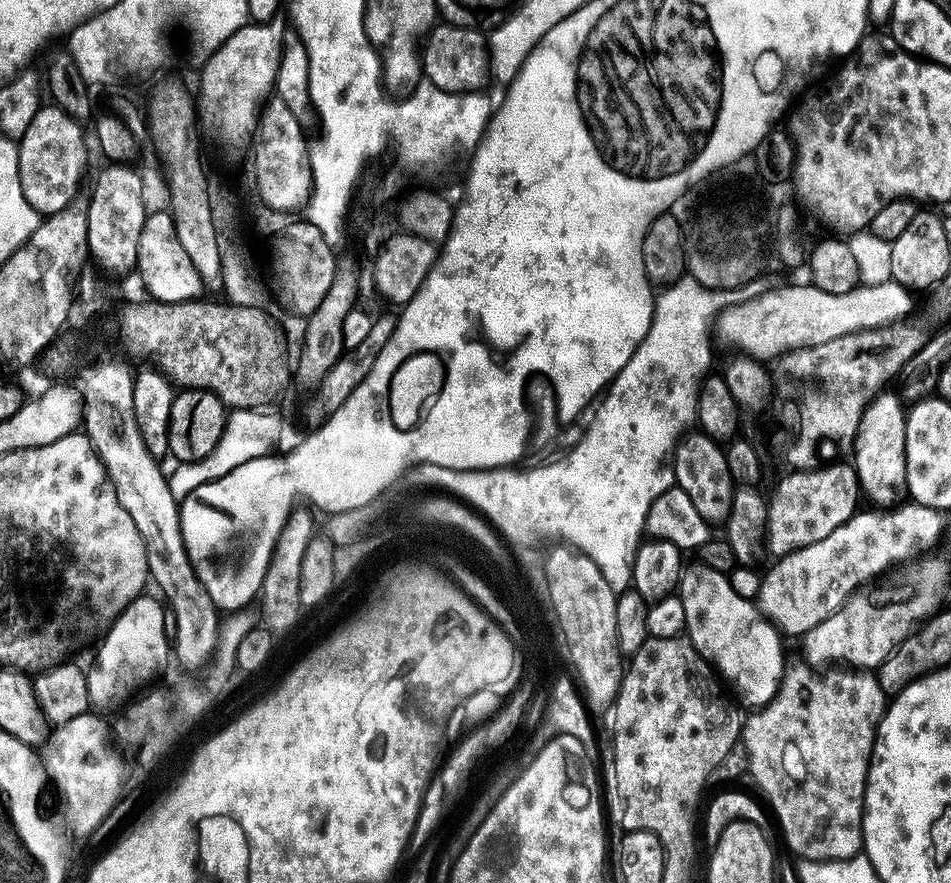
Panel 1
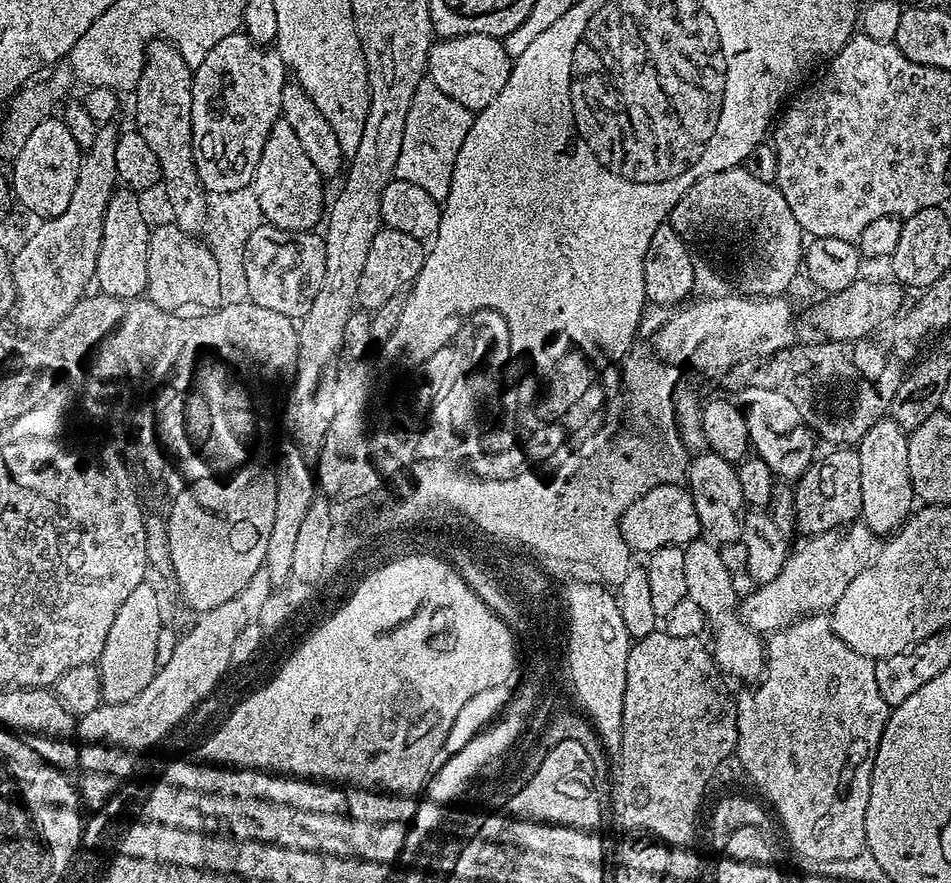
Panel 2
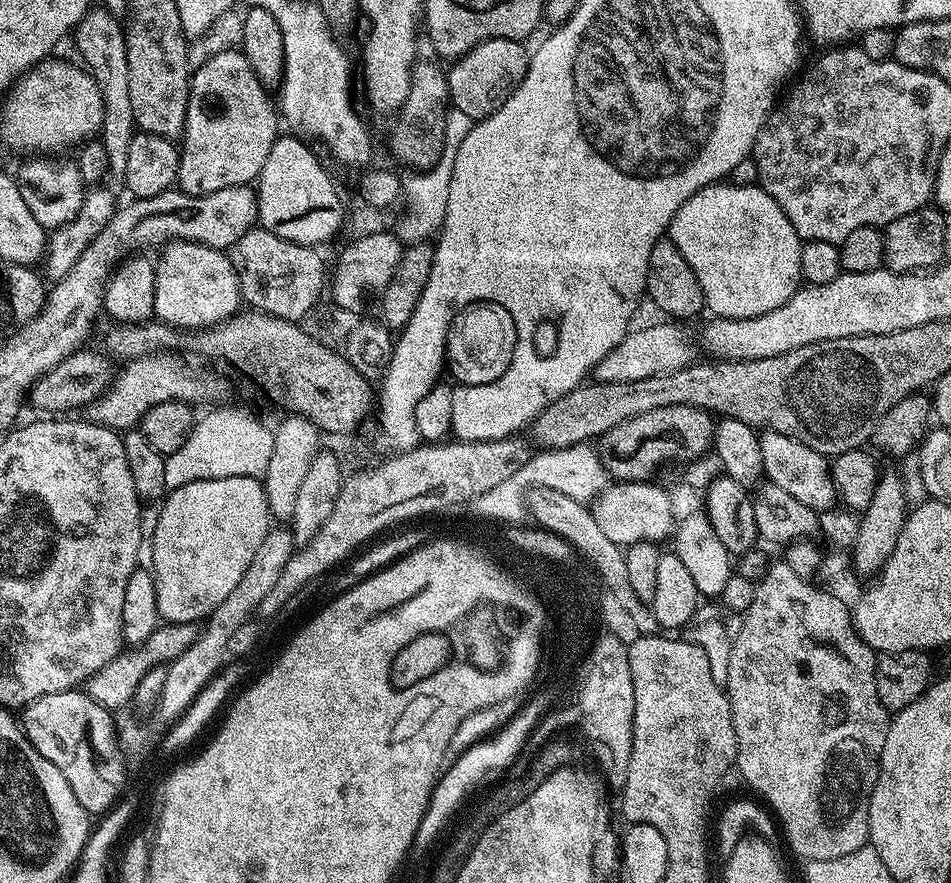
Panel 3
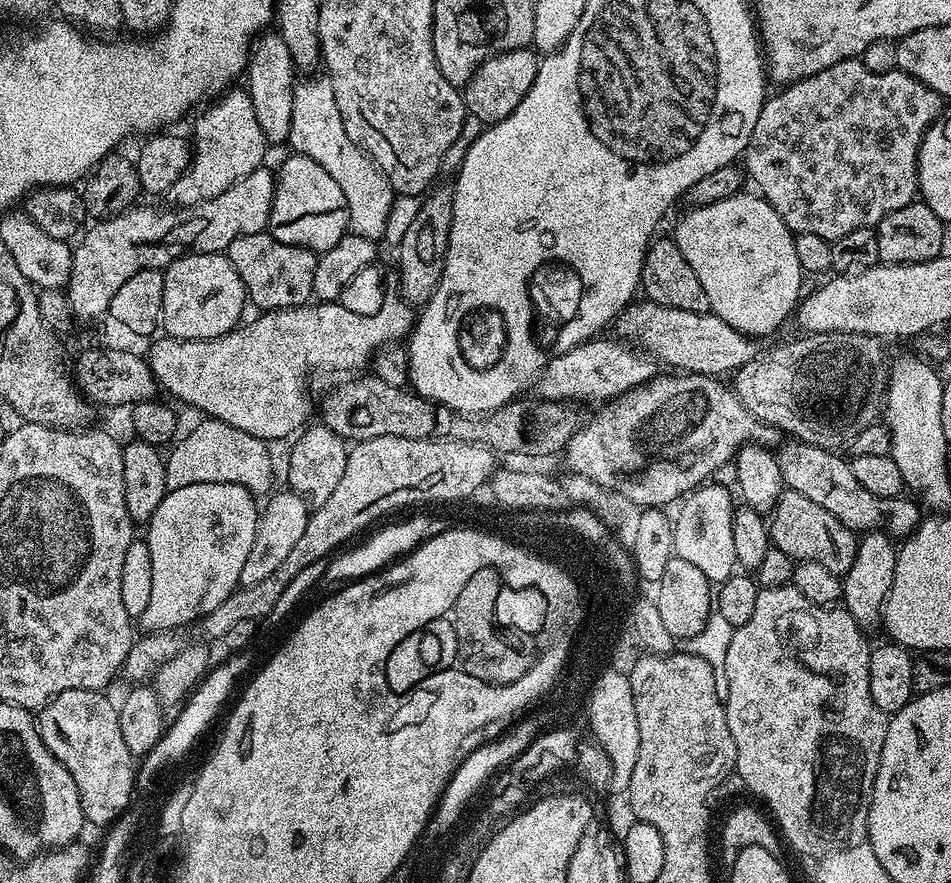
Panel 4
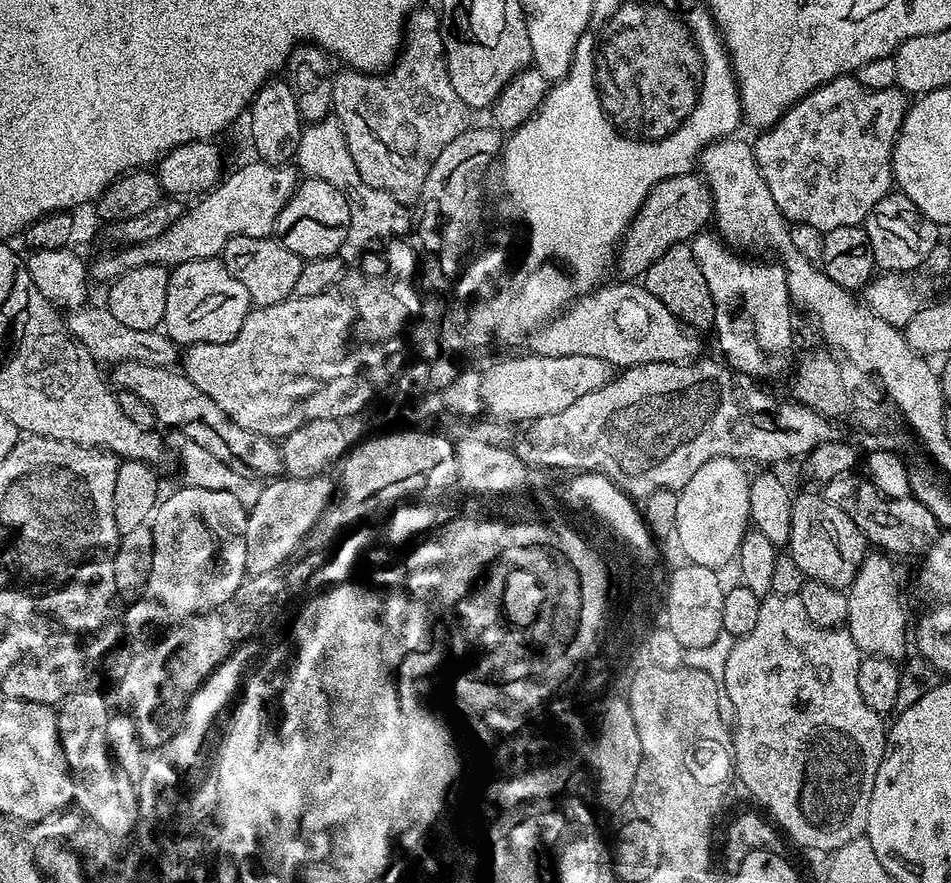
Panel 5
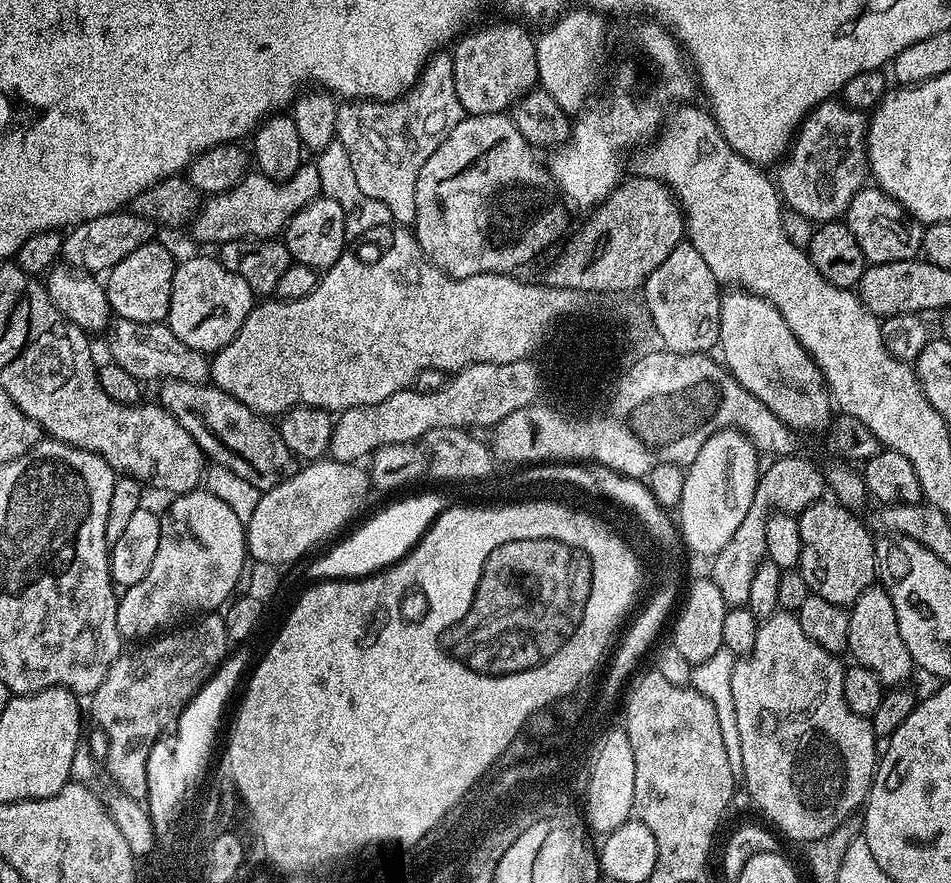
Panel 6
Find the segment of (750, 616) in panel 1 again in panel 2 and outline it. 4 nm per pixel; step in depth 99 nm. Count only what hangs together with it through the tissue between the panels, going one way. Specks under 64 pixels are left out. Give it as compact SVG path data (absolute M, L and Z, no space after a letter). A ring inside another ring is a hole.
M697 538L692 543L683 545L683 549L688 599L702 606L707 631L712 631L710 648L716 667L730 678L732 676L750 682L749 684L759 681L766 671L766 644L761 633L742 622L738 611L738 597L731 585L733 572L726 570L719 547L707 538Z

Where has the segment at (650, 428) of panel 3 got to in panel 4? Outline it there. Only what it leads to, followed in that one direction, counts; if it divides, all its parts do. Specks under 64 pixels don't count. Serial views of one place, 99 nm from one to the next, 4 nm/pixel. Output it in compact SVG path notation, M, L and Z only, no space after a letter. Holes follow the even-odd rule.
M701 372L668 375L672 376L653 376L615 400L607 401L597 416L589 420L587 417L562 453L563 459L568 459L567 467L578 475L592 479L617 497L625 496L644 508L659 508L668 506L671 500L679 501L709 478L715 477L718 466L729 463L740 445L763 442L768 446L776 446L781 443L781 429L769 426L750 414L735 391L723 384L723 379L704 376Z

